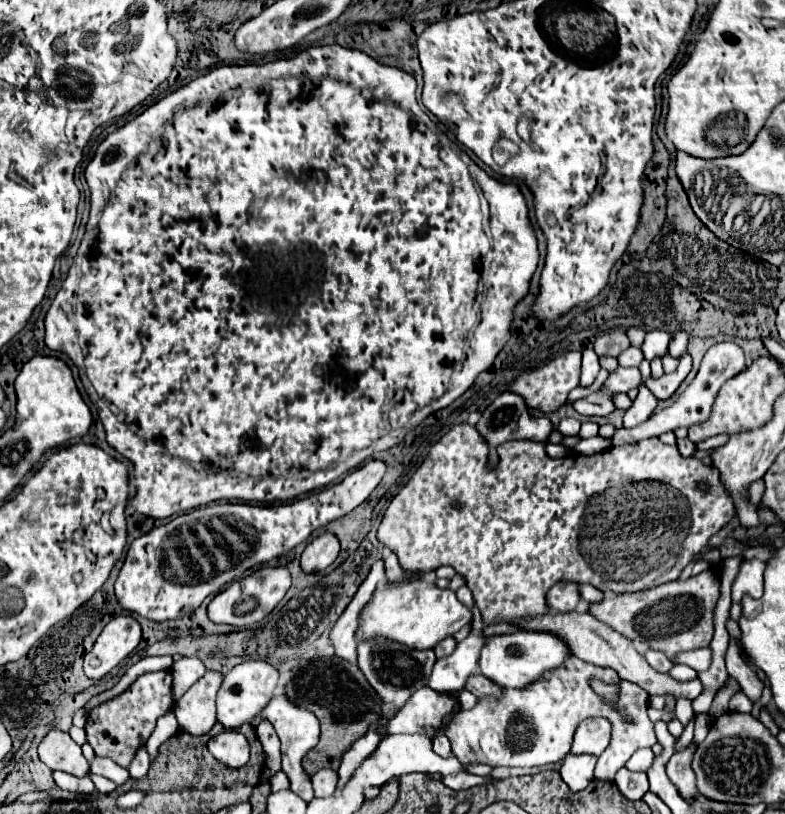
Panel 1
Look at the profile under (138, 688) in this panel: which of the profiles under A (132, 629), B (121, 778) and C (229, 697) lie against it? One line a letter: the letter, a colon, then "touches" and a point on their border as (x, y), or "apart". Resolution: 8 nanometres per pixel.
A: apart
B: touches (113, 761)
C: apart

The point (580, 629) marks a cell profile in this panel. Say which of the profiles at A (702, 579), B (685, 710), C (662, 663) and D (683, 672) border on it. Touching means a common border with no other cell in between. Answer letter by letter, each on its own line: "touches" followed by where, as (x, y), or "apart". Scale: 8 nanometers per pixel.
A: touches (612, 628)
B: touches (685, 697)
C: touches (651, 666)
D: touches (679, 680)

